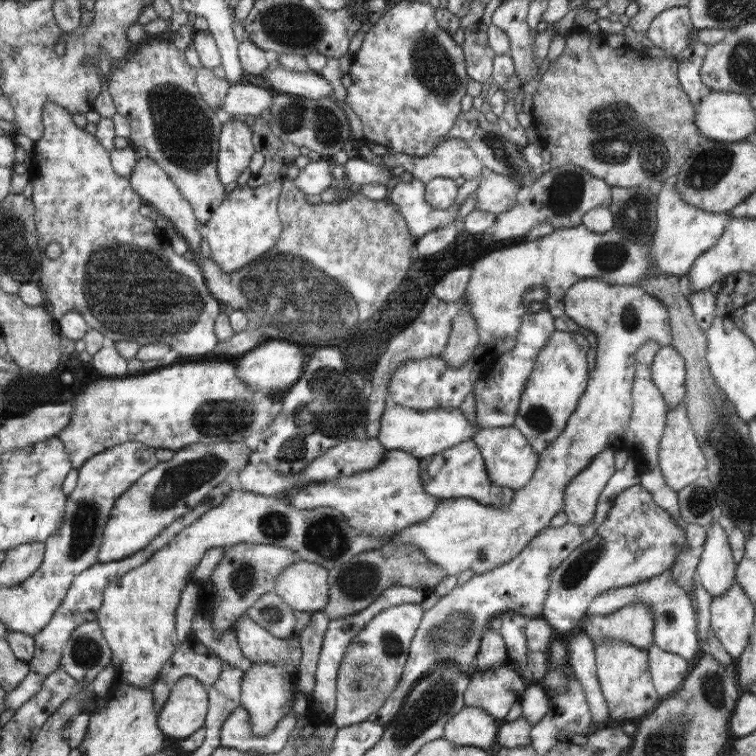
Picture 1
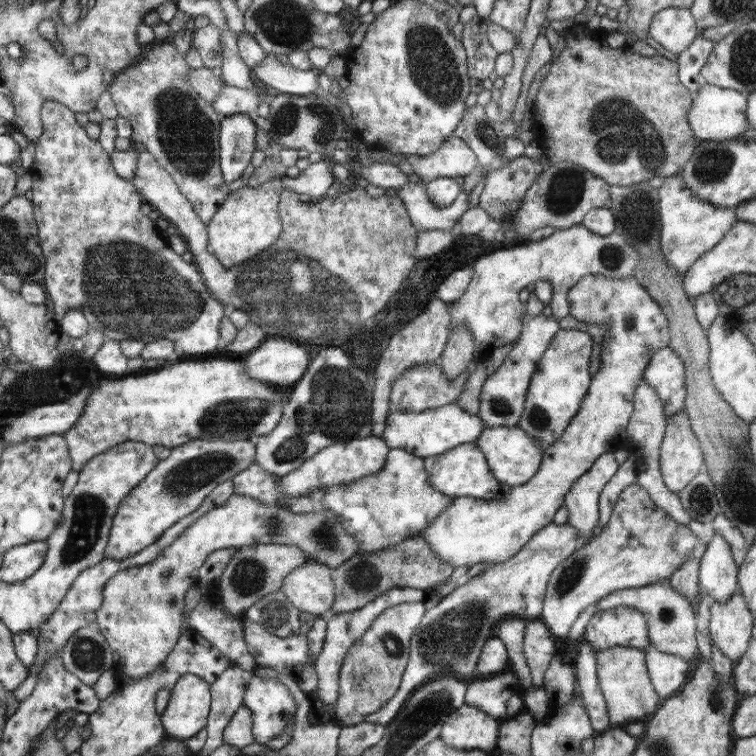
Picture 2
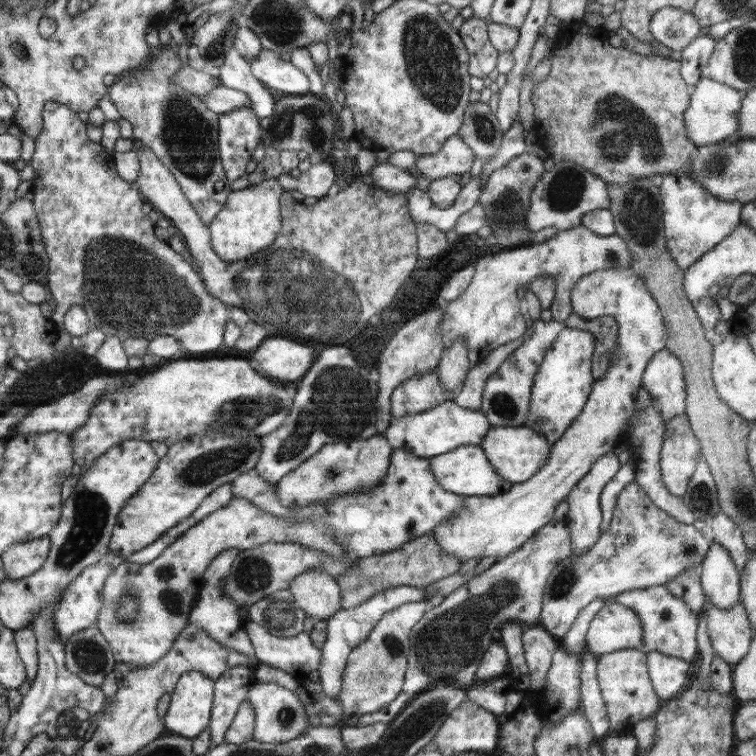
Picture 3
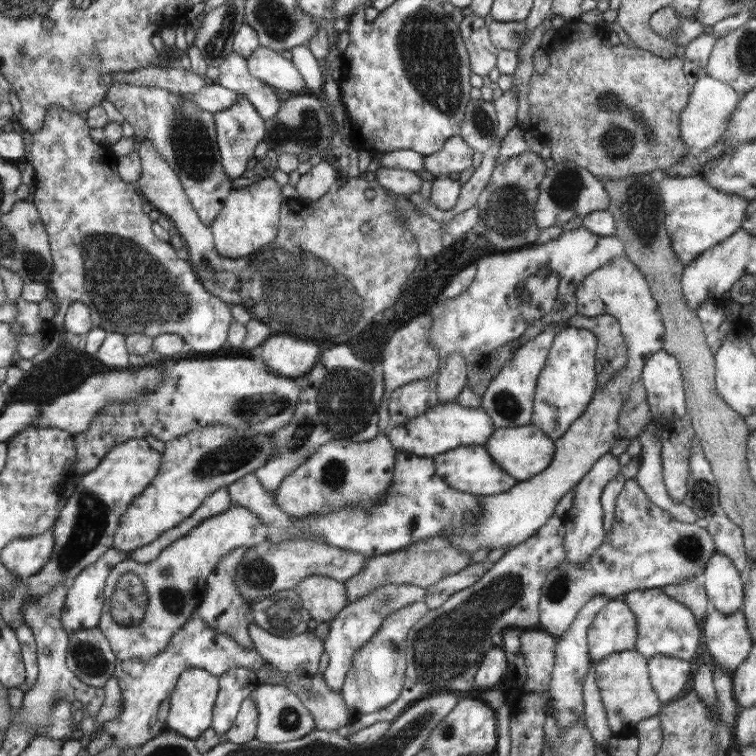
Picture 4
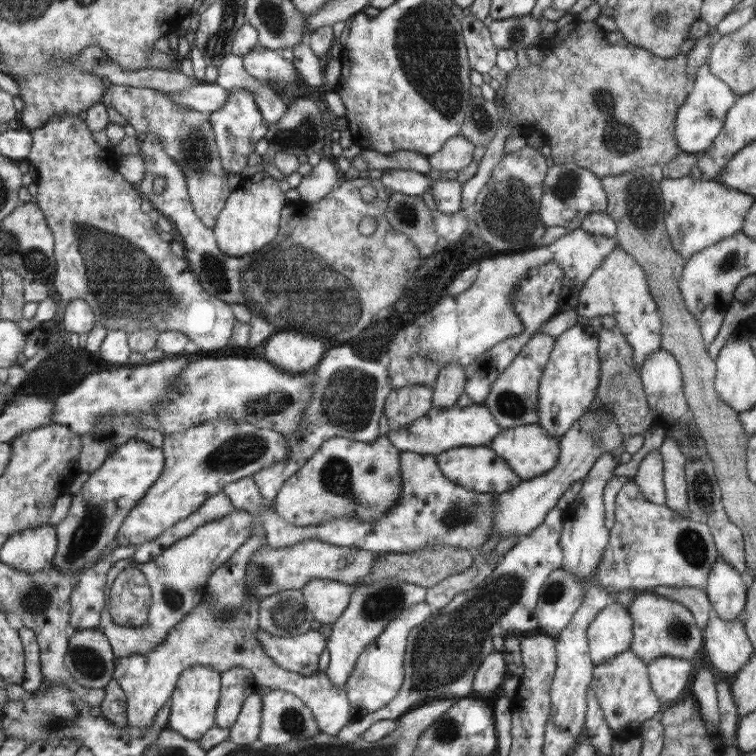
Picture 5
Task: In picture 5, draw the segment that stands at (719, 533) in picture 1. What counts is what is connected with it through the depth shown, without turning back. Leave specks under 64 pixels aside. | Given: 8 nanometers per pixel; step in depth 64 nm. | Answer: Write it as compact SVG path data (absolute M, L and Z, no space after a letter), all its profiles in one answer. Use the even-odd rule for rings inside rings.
M721 560L713 564L707 586L703 588L715 608L715 614L723 620L737 620L747 604L747 582L745 574L733 568L729 562Z

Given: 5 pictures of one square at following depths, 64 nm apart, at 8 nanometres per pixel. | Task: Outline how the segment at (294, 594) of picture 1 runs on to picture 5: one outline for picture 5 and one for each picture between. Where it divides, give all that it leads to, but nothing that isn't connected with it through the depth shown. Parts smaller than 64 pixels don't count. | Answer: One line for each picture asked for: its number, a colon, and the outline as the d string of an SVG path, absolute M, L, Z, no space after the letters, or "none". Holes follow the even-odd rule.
2: M311 560L283 578L281 592L285 592L285 596L301 612L327 618L333 612L333 604L337 596L331 572L333 568Z
3: M311 568L299 574L287 590L293 592L299 608L315 620L327 620L341 610L341 586L323 568Z
4: M309 576L301 580L293 590L297 590L303 608L307 608L317 622L329 624L349 604L345 584L329 576Z
5: M309 580L301 588L307 610L313 612L319 624L335 624L337 618L347 610L353 590L353 586L337 580Z

